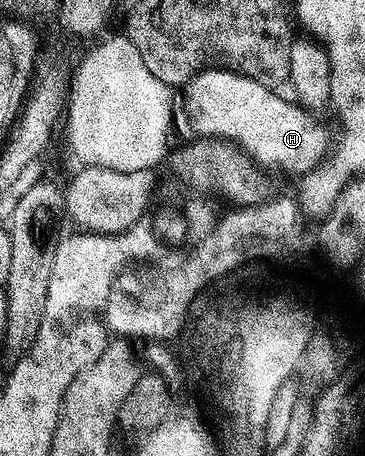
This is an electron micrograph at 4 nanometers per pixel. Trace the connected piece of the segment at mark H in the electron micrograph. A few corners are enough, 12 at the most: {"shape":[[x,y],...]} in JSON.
{"shape":[[239,73],[187,82],[187,121],[260,167],[302,175],[327,129]]}

